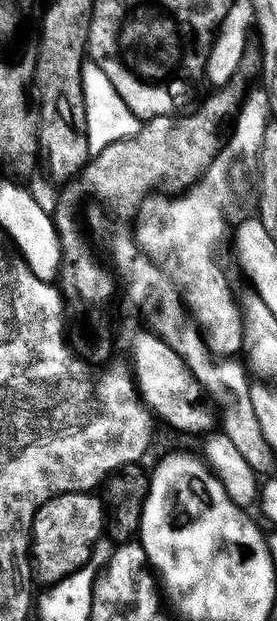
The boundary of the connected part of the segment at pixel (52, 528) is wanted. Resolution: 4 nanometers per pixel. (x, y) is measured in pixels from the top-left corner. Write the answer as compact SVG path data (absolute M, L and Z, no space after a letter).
M92 492L63 494L36 513L32 525L32 569L41 587L51 588L89 565L95 545L105 537L110 515L103 497Z

